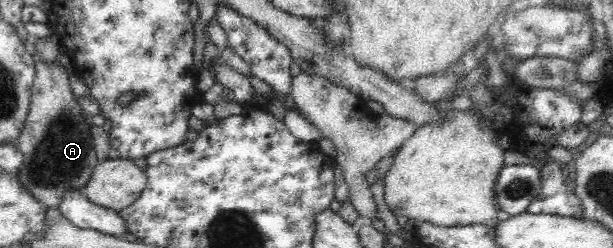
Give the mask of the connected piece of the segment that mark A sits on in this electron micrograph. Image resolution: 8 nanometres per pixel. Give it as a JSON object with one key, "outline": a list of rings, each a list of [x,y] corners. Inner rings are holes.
{"outline":[[[37,56],[34,57],[34,79],[31,85],[30,111],[16,143],[18,150],[23,155],[23,164],[16,178],[25,190],[48,208],[59,205],[60,197],[68,189],[72,189],[72,187],[84,188],[100,161],[94,151],[94,142],[90,131],[92,125],[87,122],[87,117],[83,116],[79,97],[76,97],[71,90],[69,75],[66,73],[65,68],[56,60],[44,62]]]}

